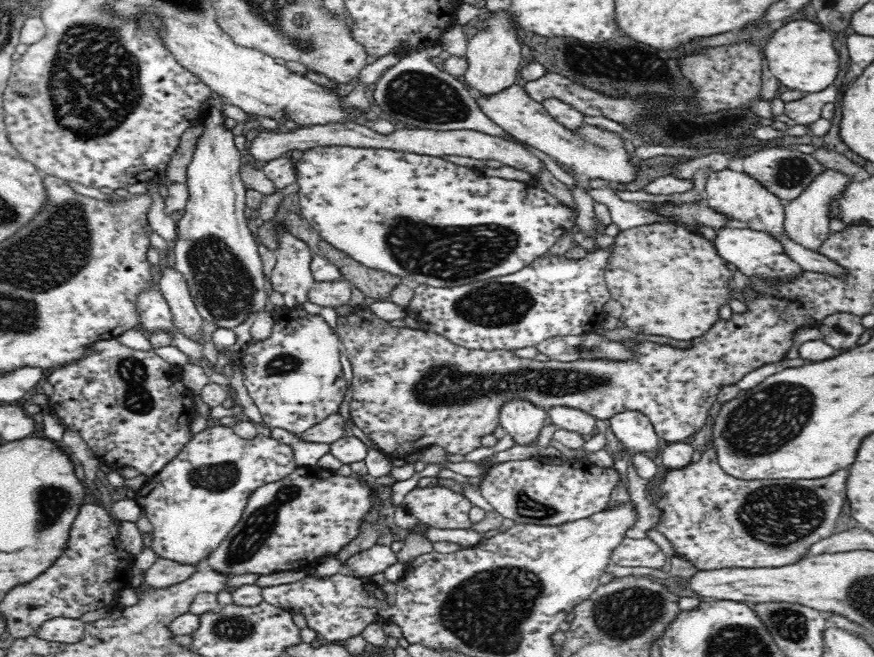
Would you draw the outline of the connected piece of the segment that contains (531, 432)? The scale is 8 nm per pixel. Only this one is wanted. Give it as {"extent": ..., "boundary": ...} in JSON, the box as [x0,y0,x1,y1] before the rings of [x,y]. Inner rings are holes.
{"extent":[498,397,548,445],"boundary":[[[512,397],[500,405],[498,421],[518,444],[527,445],[539,437],[543,422],[548,418],[544,408],[528,399]]]}

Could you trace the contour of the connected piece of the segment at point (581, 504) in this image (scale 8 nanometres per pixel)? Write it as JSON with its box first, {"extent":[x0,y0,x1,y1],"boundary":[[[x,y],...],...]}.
{"extent":[479,457,618,526],"boundary":[[[530,457],[522,460],[509,460],[506,462],[496,463],[486,470],[486,474],[483,476],[481,483],[479,484],[479,489],[482,495],[488,501],[488,504],[492,506],[498,514],[501,514],[504,518],[508,520],[514,520],[515,524],[534,524],[536,526],[558,526],[572,522],[581,518],[588,518],[592,514],[604,510],[609,505],[610,500],[610,490],[614,488],[616,481],[618,480],[618,472],[612,467],[599,467],[593,463],[586,462],[583,459],[570,460],[568,458],[549,458],[549,457]]]}

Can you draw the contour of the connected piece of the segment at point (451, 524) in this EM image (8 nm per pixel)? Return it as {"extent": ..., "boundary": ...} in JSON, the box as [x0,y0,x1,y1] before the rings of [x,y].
{"extent":[401,486,473,529],"boundary":[[[443,486],[414,487],[401,498],[402,506],[419,522],[426,523],[439,529],[468,529],[472,522],[469,519],[469,510],[473,506],[466,497],[456,490]]]}

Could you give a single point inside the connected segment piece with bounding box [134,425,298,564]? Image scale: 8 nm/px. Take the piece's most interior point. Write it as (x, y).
(197, 498)

